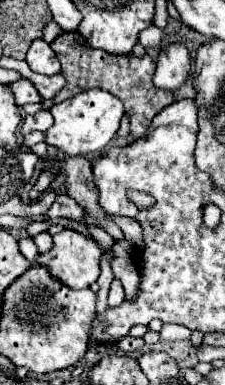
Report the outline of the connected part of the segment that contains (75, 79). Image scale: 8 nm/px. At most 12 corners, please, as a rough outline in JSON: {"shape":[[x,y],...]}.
{"shape":[[77,31],[51,49],[67,85],[55,103],[105,89],[141,139],[173,93],[153,85],[149,55],[109,55]]}

